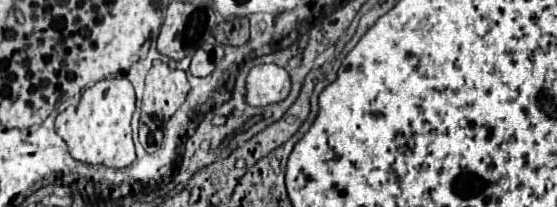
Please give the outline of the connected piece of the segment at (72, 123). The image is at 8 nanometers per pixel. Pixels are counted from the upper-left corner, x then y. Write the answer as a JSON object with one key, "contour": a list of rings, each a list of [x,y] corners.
{"contour":[[[114,76],[98,80],[94,86],[88,86],[80,102],[60,112],[56,118],[56,132],[68,144],[72,158],[88,164],[104,164],[110,168],[126,168],[134,162],[134,142],[130,120],[134,114],[134,86],[126,76]]]}

